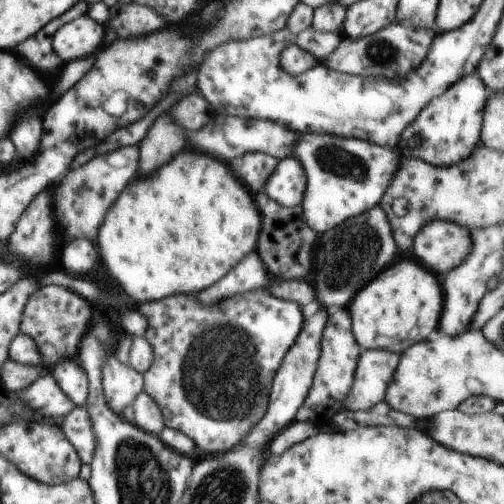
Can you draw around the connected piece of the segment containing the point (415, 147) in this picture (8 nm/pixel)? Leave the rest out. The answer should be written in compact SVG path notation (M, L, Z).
M468 76L458 82L458 88L450 88L444 92L444 96L438 96L432 100L424 112L416 118L414 124L410 124L402 136L400 136L400 152L406 158L420 158L432 166L454 166L462 160L466 160L474 148L480 142L480 128L482 128L482 110L484 110L484 100L486 100L486 86L478 76Z

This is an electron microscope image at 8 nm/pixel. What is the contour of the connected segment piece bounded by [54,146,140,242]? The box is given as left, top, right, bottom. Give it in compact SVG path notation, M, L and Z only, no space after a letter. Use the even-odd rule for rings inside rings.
M136 146L120 148L116 152L96 156L88 164L72 168L62 176L54 192L54 214L62 226L64 238L70 238L70 240L86 238L92 242L96 240L96 232L104 220L104 214L114 204L116 196L122 192L128 180L132 180L132 176L136 174L138 160L140 160L140 154Z

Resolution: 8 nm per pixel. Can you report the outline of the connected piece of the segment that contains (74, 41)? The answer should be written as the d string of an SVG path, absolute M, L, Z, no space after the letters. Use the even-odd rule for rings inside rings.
M88 14L64 24L52 38L54 52L64 60L72 62L94 54L104 40L104 26L94 22Z

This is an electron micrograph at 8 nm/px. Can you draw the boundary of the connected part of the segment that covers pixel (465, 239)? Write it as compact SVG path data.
M432 222L420 230L414 240L414 256L432 272L448 274L472 252L468 228L448 222Z

